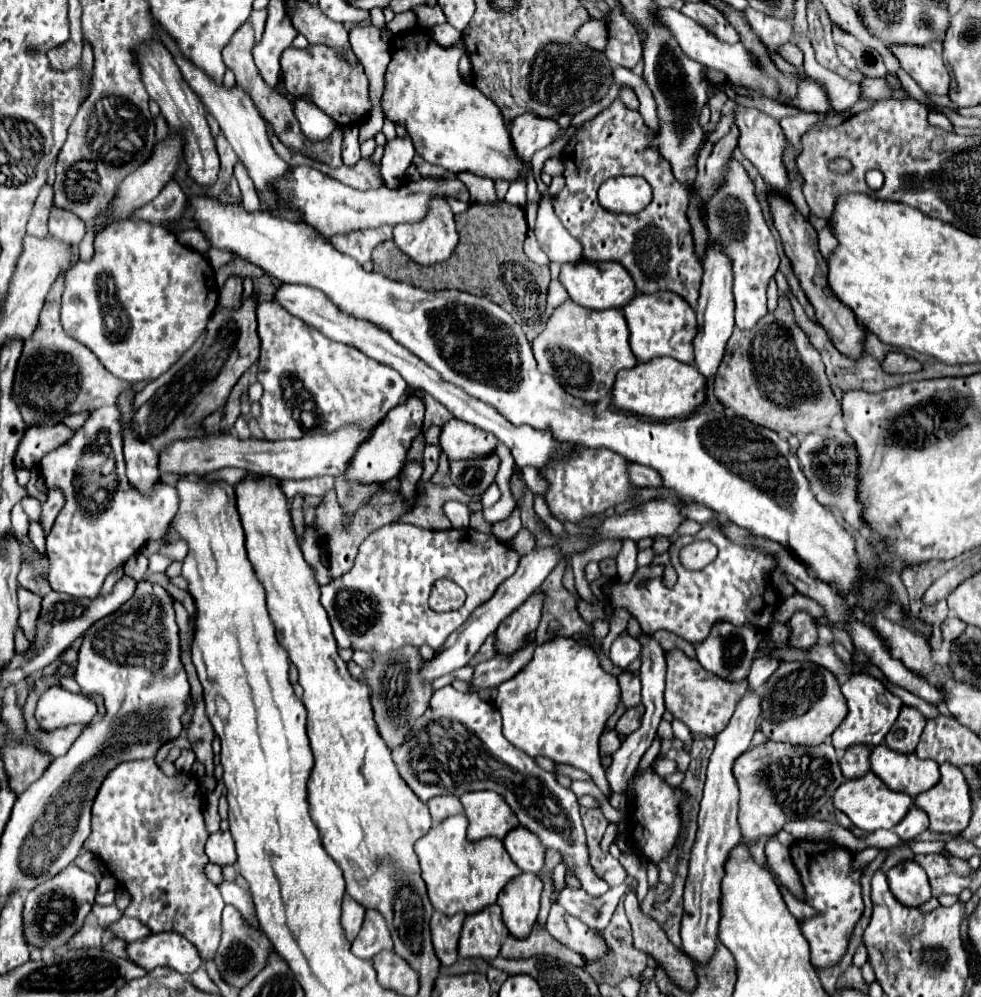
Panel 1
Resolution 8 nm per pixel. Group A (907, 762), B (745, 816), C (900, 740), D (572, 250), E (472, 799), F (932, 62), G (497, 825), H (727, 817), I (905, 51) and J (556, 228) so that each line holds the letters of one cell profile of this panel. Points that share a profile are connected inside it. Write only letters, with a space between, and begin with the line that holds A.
A
B
C
D J
E G
F I
H

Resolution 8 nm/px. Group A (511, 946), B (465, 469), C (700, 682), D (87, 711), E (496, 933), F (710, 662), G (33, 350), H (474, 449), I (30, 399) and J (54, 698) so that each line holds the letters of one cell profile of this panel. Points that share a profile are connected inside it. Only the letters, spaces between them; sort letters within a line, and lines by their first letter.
A
B
C
D J
E
F
G I
H

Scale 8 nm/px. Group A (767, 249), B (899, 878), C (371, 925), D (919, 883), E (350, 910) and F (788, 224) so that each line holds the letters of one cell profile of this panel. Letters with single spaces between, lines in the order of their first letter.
A
B D
C
E
F

